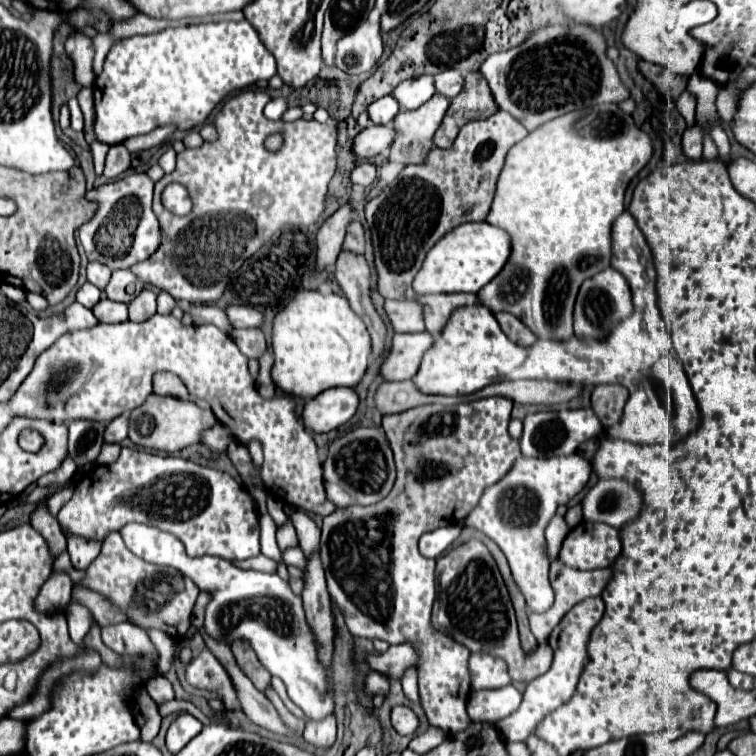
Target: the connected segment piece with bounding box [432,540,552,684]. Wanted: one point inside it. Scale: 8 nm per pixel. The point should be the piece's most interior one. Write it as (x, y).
(473, 606)

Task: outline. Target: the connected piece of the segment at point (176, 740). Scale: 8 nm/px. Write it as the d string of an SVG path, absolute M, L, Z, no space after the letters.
M180 714L168 728L166 734L166 748L172 754L178 754L198 732L202 730L202 722L196 720L192 714Z

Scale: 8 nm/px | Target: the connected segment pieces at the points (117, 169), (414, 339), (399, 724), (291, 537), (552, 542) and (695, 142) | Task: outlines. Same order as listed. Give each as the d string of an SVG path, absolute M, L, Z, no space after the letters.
M118 144L118 146L110 146L110 152L106 156L106 168L104 168L104 176L106 178L118 178L122 172L126 172L130 168L130 152Z
M428 332L418 334L394 334L390 350L380 366L384 380L410 380L420 366L422 354L430 348L432 336Z
M398 704L398 706L392 708L390 720L392 720L394 730L396 730L398 734L402 734L402 736L414 734L416 728L418 728L418 724L420 724L420 722L418 722L418 716L414 714L414 710L408 708L408 706L402 706L402 704Z
M288 520L282 528L278 528L276 540L278 540L278 548L280 548L282 552L298 544L298 538L296 538L296 532L294 532L294 526L290 524L290 520Z
M554 516L546 528L546 556L552 562L558 556L558 550L562 546L562 540L566 538L566 534L570 532L570 526L566 524L566 520L562 516Z
M698 124L684 132L682 152L684 152L686 158L690 158L690 160L700 160L702 158L702 136L704 136L704 130Z

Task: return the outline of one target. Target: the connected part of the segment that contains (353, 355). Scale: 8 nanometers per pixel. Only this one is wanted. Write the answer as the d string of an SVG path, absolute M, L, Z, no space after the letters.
M302 290L276 312L272 348L272 382L282 392L308 400L328 388L352 388L362 380L368 368L370 334L344 296Z

